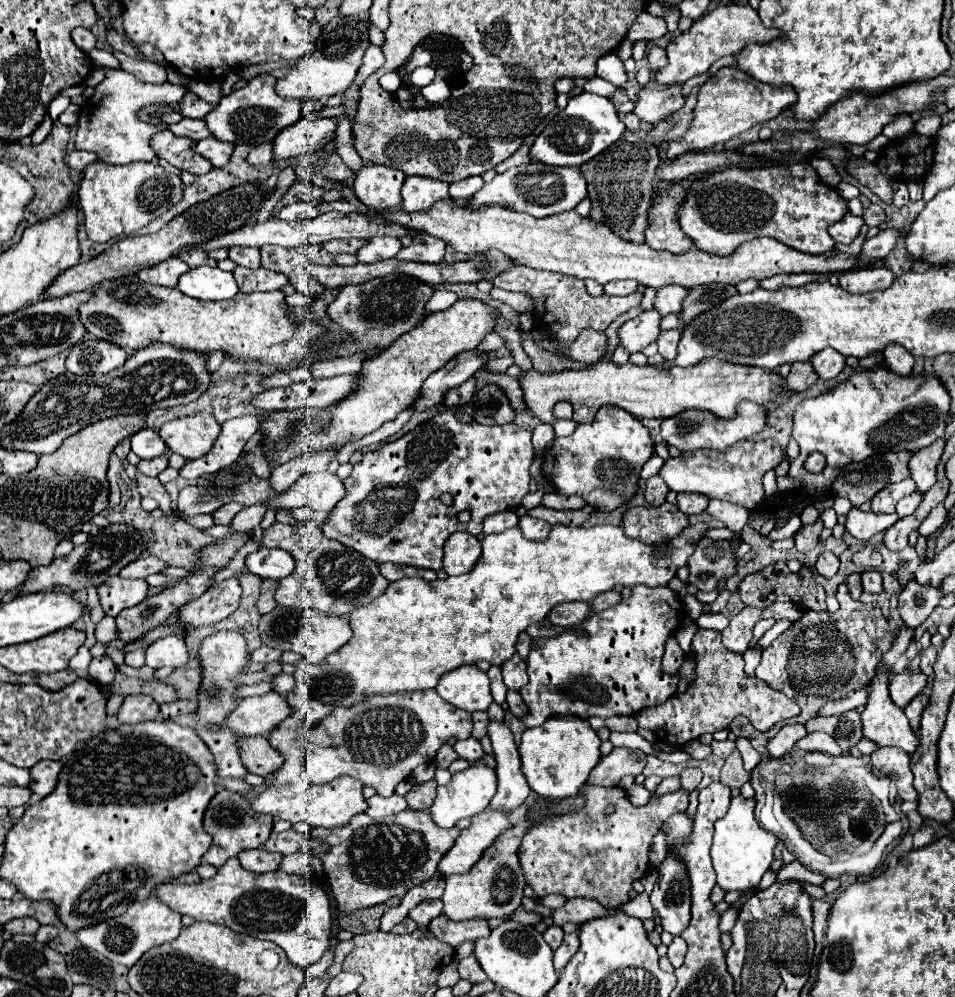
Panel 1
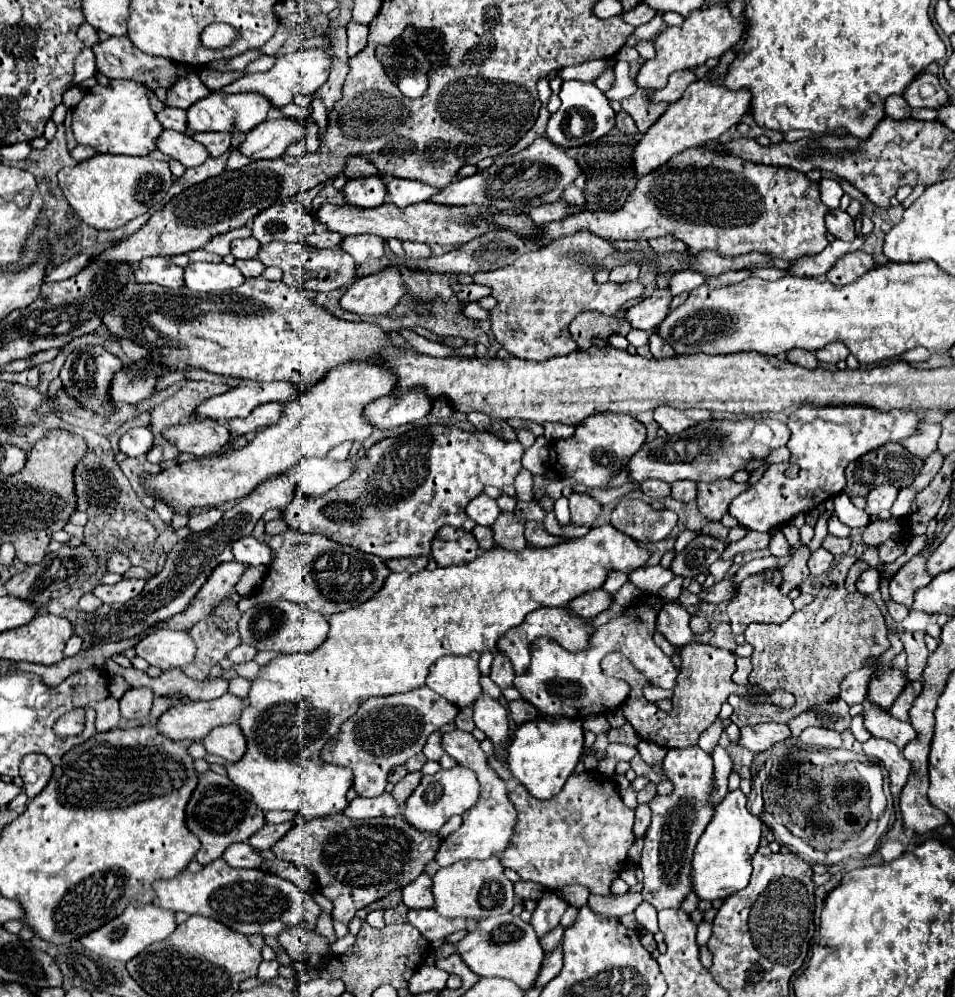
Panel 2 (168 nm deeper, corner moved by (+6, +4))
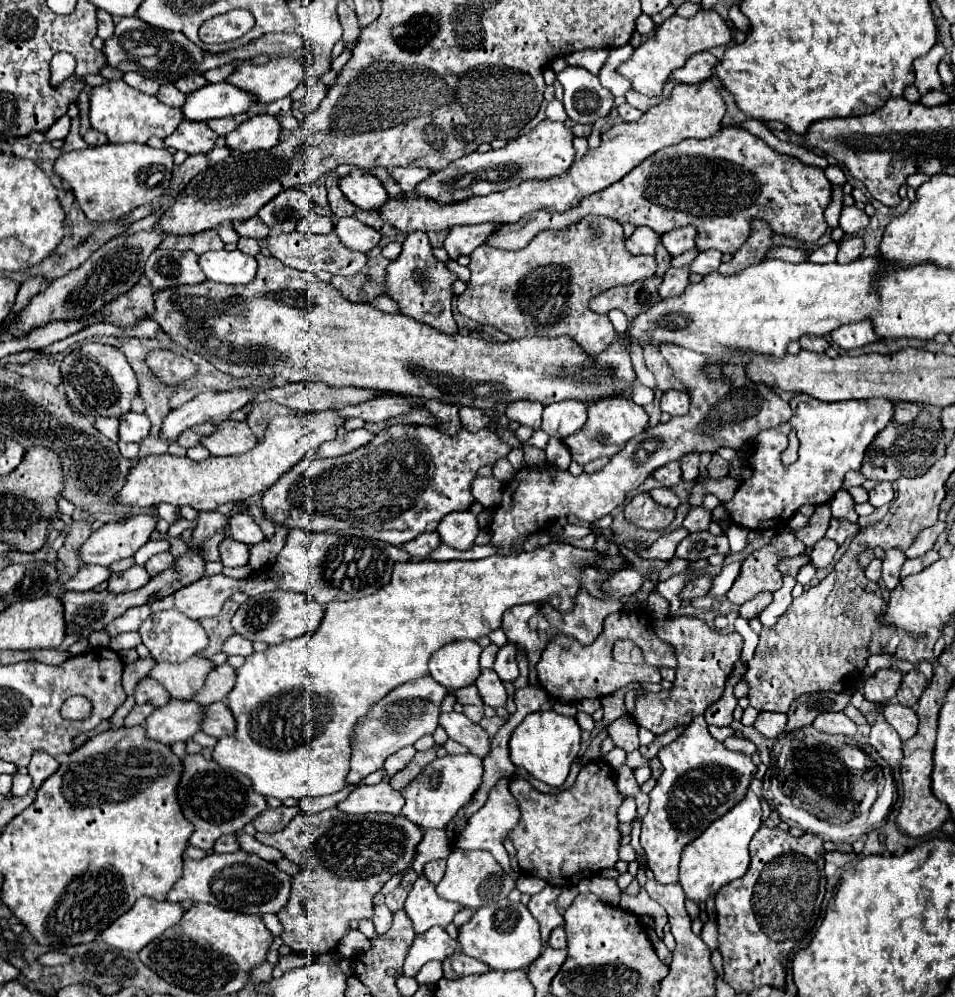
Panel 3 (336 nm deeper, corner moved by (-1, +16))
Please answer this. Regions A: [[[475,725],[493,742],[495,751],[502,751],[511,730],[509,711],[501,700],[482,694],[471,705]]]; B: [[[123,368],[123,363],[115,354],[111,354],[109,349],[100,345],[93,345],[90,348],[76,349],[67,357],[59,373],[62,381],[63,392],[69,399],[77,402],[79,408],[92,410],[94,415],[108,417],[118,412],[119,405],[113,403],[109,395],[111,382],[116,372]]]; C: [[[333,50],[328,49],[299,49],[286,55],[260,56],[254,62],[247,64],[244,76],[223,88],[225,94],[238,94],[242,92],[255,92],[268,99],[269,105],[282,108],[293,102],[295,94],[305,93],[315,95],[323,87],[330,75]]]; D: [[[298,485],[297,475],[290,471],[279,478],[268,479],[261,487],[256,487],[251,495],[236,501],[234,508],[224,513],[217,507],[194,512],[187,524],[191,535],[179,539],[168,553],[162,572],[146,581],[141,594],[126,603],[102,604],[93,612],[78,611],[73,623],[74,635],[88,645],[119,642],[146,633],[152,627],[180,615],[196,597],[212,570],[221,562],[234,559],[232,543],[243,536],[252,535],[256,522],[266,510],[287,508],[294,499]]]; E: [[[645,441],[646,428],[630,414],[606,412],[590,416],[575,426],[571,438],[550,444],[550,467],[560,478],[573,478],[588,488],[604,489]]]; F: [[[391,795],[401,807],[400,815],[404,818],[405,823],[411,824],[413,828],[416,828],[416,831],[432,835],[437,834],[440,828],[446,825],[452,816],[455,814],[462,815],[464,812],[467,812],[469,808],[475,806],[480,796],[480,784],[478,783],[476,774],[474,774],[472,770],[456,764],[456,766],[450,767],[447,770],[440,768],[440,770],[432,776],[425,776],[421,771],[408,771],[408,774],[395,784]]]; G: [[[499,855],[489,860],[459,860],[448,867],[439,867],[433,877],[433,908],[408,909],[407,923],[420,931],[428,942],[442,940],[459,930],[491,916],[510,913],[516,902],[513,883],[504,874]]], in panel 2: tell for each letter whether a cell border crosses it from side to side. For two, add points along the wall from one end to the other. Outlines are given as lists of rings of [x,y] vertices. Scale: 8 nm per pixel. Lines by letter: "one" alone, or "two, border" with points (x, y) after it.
A: one
B: one
C: two, border (276, 56), (273, 64), (268, 69), (260, 72), (246, 73)
D: two, border (223, 513), (208, 529), (191, 534)
E: one
F: two, border (423, 775), (404, 801), (402, 807)
G: two, border (432, 908), (445, 917), (463, 917), (468, 923)

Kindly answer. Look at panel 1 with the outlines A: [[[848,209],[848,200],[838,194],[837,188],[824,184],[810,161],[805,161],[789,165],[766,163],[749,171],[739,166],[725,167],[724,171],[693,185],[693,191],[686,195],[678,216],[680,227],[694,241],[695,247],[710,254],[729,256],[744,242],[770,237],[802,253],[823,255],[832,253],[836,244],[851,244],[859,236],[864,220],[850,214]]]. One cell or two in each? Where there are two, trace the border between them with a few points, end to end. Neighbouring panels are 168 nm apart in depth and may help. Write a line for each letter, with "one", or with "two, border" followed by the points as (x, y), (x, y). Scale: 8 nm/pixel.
A: two, border (848, 213), (834, 221), (826, 229), (835, 244)

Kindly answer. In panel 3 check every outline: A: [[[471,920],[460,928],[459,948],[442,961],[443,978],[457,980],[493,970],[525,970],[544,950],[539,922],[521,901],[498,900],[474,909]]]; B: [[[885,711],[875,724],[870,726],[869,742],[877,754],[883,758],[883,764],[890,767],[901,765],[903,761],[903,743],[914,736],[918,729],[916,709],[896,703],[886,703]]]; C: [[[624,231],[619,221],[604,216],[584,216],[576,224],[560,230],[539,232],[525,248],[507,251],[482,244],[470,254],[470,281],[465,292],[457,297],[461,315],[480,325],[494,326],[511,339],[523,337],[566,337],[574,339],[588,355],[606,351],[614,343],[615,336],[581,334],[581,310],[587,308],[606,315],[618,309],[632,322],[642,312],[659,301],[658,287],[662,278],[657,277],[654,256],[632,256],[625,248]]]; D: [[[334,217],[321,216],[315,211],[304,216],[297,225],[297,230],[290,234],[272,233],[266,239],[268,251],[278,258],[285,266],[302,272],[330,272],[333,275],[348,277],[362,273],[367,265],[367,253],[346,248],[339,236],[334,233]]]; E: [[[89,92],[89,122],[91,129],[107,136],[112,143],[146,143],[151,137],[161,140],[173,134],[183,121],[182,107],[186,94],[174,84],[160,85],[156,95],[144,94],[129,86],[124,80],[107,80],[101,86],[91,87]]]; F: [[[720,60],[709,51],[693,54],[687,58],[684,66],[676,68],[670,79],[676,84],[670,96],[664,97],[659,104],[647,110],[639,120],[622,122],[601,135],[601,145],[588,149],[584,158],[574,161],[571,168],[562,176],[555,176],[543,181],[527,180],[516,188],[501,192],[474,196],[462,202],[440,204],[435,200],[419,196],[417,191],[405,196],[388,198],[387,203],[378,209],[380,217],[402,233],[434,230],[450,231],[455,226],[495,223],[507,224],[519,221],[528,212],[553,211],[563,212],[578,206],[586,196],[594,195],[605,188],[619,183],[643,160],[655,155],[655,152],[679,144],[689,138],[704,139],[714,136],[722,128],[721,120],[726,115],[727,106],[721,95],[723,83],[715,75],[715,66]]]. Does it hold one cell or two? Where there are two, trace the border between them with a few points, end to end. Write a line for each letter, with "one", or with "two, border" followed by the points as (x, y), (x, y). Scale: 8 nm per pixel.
A: two, border (459, 947), (464, 954), (475, 957), (490, 968)
B: two, border (881, 718), (894, 729), (904, 742)
C: two, border (655, 275), (626, 285), (610, 287), (595, 295), (589, 301), (589, 304)
D: two, border (297, 230), (320, 234), (333, 232)
E: two, border (156, 94), (166, 105), (181, 109)
F: two, border (714, 75), (695, 83), (676, 83)

